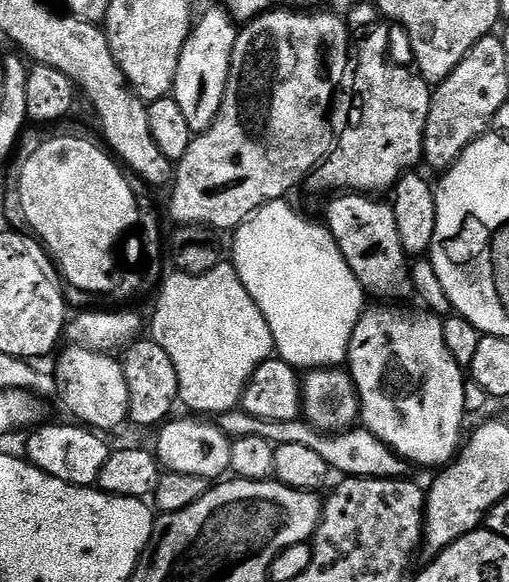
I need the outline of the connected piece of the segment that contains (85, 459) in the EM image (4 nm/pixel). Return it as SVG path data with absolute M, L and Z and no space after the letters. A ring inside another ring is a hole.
M76 422L68 424L45 423L31 433L28 440L27 459L36 468L41 468L46 474L58 478L67 484L79 488L91 488L99 481L102 466L106 466L110 455L110 447L101 433L81 426Z

